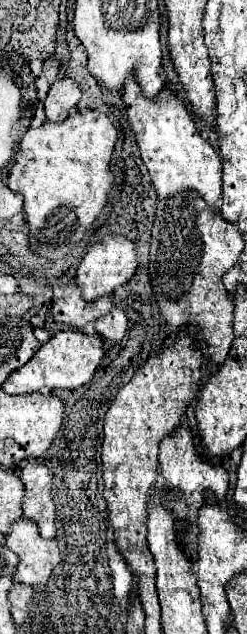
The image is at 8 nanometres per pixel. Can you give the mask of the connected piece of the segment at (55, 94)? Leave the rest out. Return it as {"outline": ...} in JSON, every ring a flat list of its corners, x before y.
{"outline":[[73,79,57,81,51,87,47,103,45,103,47,119,51,123,59,123,59,121,67,119,73,113,73,109,77,107,79,99,81,99,81,91,79,91,79,87,75,85]]}

